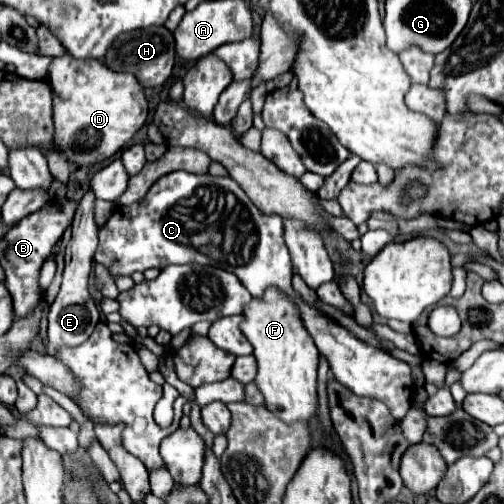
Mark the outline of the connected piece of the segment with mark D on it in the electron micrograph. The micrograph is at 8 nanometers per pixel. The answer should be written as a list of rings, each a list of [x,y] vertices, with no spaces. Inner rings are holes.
[[[55,57],[49,65],[49,85],[53,89],[53,141],[65,159],[77,167],[113,157],[147,119],[147,99],[137,79],[105,69],[99,59]]]

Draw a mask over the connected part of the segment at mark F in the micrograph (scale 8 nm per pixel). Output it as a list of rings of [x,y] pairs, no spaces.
[[[269,287],[261,299],[251,299],[243,307],[241,331],[253,345],[257,359],[257,385],[265,395],[265,407],[277,413],[281,421],[309,421],[317,411],[317,363],[319,351],[307,333],[295,301],[281,289]]]

